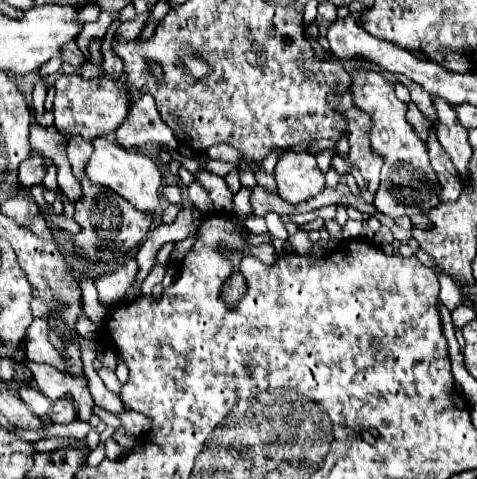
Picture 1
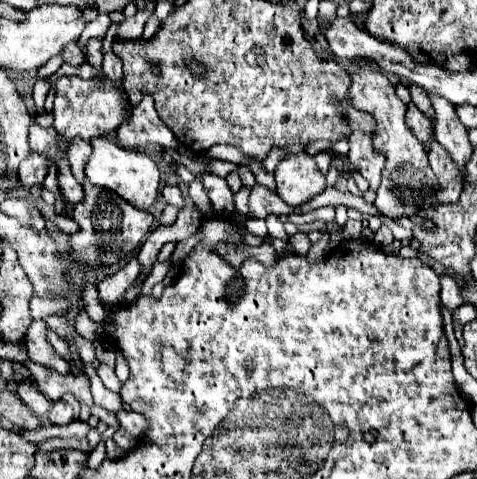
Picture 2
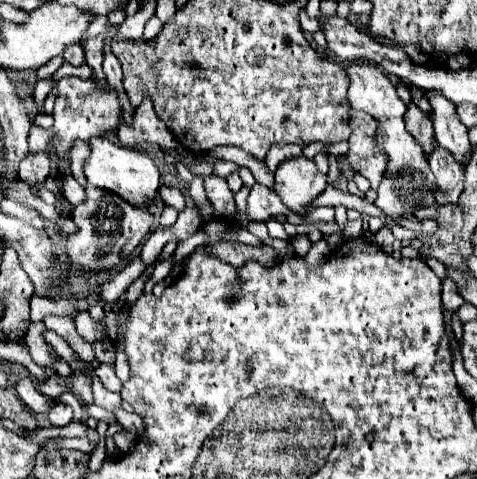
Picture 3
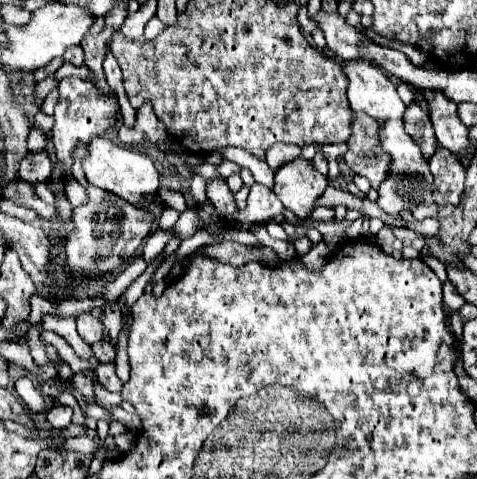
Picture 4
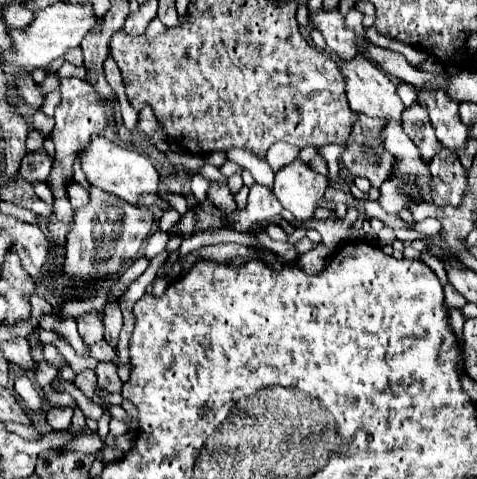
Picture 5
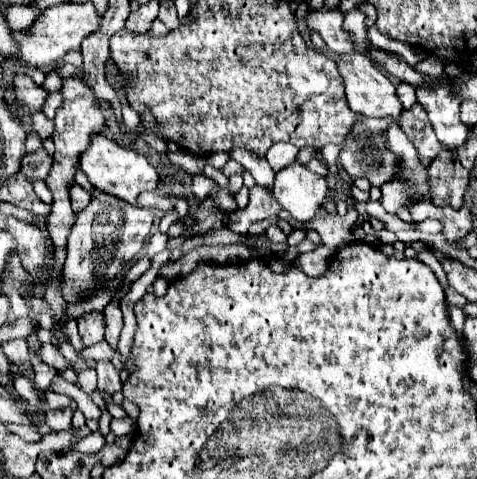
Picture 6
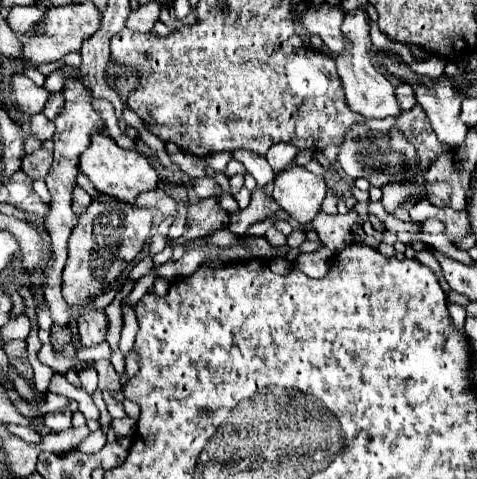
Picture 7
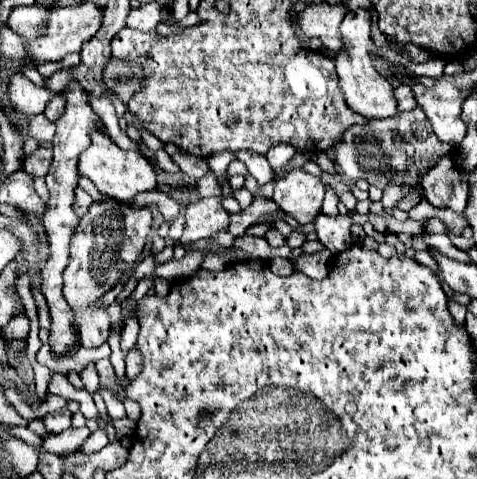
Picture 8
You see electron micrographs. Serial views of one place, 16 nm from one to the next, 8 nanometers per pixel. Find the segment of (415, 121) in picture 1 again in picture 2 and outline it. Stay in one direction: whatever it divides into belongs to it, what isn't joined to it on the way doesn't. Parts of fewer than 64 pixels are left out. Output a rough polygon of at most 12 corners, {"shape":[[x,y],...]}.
{"shape":[[412,102],[407,105],[408,126],[430,130],[432,122]]}

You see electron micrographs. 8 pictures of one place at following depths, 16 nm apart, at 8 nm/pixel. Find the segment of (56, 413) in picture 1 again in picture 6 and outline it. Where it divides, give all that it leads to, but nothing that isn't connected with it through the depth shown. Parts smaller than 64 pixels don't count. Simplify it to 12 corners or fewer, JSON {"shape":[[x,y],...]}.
{"shape":[[70,408],[46,412],[46,424],[54,430],[68,430]]}

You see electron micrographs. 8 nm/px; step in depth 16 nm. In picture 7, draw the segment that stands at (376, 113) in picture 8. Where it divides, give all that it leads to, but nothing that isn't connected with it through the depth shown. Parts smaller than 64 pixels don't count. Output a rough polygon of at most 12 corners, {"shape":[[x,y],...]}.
{"shape":[[366,12],[342,32],[352,52],[336,58],[348,106],[366,118],[400,116],[392,82],[372,66]]}

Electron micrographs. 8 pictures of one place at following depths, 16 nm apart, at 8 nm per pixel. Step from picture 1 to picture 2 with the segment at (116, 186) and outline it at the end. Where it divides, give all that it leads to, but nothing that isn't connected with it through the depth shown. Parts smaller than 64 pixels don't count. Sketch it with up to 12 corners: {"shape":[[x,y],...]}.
{"shape":[[92,140],[86,178],[138,210],[160,200],[146,154]]}

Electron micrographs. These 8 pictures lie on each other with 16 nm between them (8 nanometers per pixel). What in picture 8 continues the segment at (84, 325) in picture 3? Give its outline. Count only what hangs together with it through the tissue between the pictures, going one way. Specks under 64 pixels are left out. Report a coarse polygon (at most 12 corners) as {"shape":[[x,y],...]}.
{"shape":[[92,202],[70,240],[64,298],[84,348],[106,342],[94,302],[146,246],[152,212]]}

